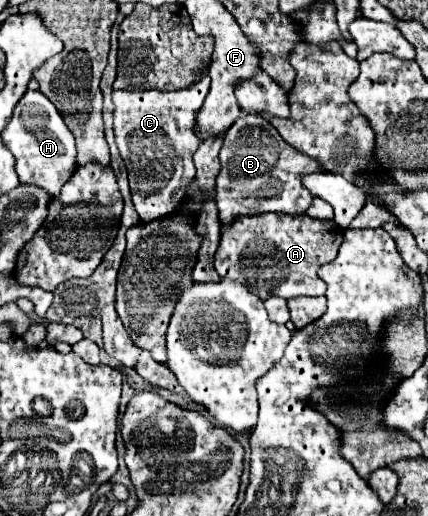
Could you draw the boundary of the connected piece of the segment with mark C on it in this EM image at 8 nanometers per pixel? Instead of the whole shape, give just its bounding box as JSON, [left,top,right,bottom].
[113,77,209,223]

